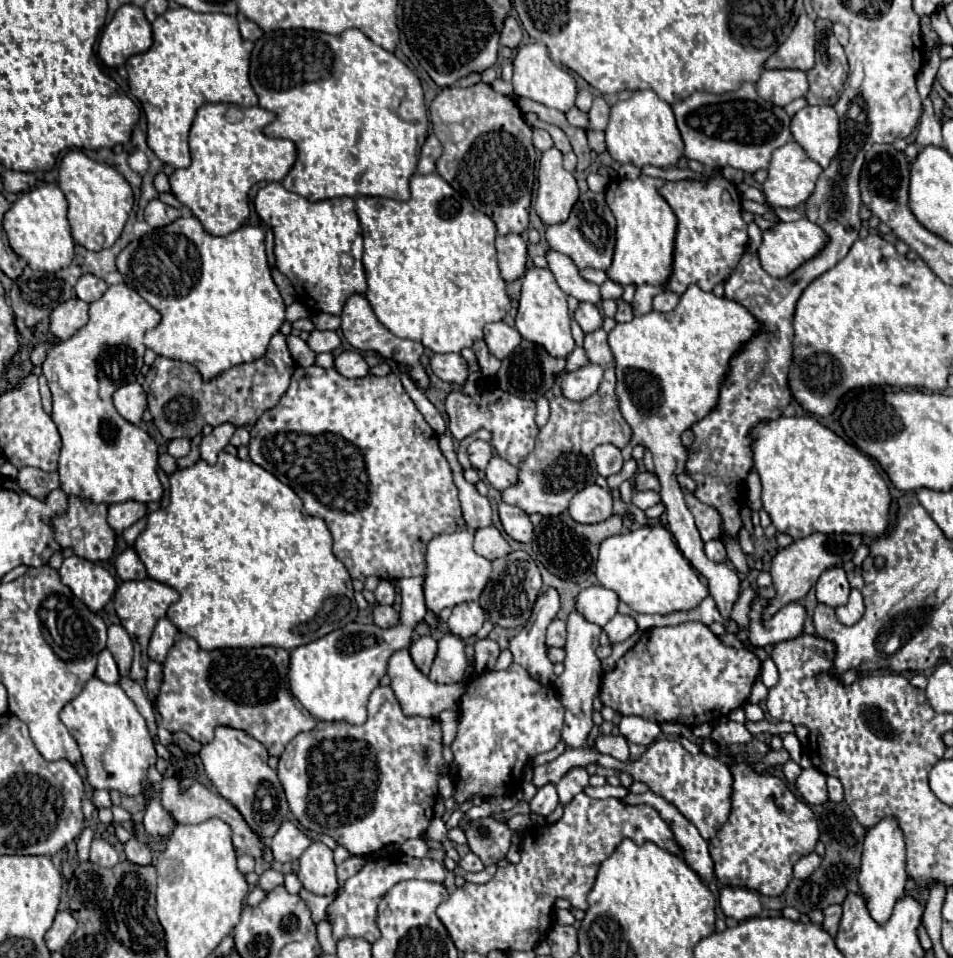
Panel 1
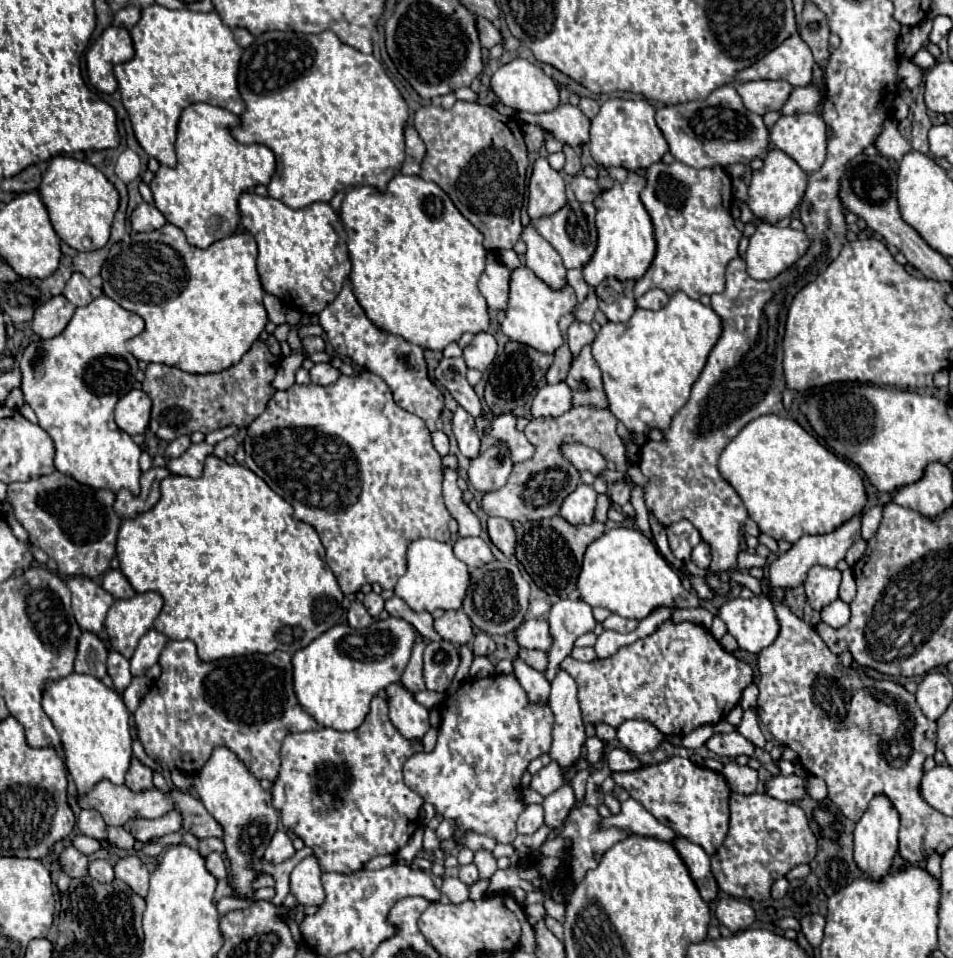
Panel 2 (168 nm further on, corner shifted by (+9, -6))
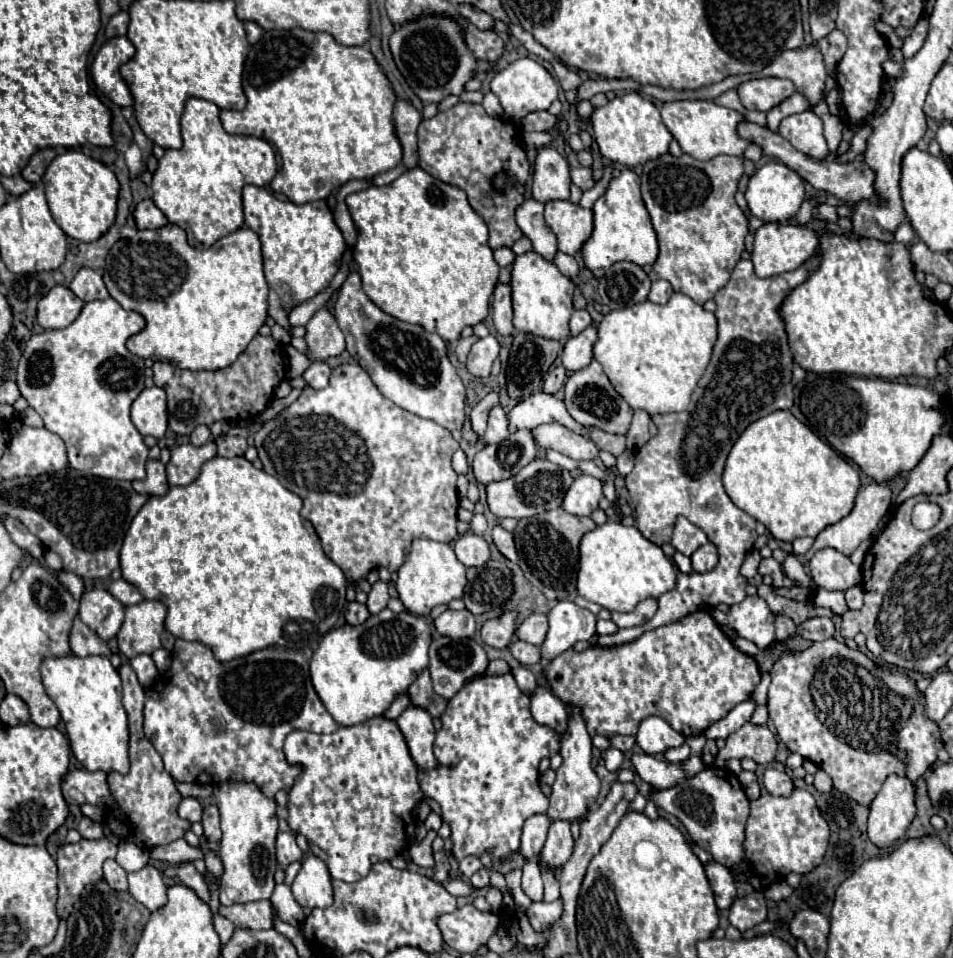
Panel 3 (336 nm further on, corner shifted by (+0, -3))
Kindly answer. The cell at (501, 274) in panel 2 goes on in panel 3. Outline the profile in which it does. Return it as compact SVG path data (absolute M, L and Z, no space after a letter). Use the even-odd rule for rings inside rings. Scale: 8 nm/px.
M497 284L495 296L493 296L493 324L495 324L497 334L511 336L515 332L511 318L513 318L511 288L509 288L509 284Z

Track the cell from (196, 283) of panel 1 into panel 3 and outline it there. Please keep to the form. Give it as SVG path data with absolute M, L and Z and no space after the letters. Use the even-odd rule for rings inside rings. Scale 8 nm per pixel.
M167 224L167 226L159 228L159 230L139 230L133 238L123 238L123 240L113 244L113 248L109 250L107 260L105 260L103 280L105 280L105 286L107 286L109 294L111 294L111 298L115 298L125 310L135 310L145 318L145 328L139 334L135 334L135 336L131 336L127 340L127 350L133 352L135 356L153 358L153 360L167 360L167 362L171 362L171 364L175 364L179 368L187 368L187 370L221 370L221 368L231 366L237 360L237 356L247 348L247 344L255 338L255 334L259 332L259 328L263 326L263 322L267 318L267 282L265 282L265 276L263 276L261 242L259 242L259 236L253 230L245 228L245 226L231 232L229 236L221 238L219 242L215 242L207 250L191 248L187 244L185 232L175 224Z

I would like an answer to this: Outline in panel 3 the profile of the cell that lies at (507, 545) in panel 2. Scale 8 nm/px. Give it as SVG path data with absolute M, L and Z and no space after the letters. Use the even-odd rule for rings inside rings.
M501 526L493 528L493 542L497 546L497 550L509 560L509 562L517 562L517 550L515 550L515 542L513 542L513 534L503 530Z

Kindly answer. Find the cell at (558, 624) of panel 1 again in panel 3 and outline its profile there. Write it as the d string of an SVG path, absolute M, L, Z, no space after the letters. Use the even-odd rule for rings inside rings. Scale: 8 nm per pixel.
M531 614L531 616L527 616L527 618L519 624L519 628L517 628L517 638L523 640L523 642L541 646L543 640L545 640L547 628L549 628L549 622L547 622L547 616L545 616L545 614Z

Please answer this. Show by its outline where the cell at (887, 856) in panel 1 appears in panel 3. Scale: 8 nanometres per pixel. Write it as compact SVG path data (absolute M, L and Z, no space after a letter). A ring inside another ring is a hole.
M891 774L875 800L869 814L869 838L879 846L893 846L903 838L911 820L915 818L915 788L907 776Z

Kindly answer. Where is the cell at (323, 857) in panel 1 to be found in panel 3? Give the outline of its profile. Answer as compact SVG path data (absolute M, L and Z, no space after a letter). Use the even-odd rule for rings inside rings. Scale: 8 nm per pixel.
M307 856L299 874L291 884L293 898L303 908L327 908L333 902L331 876L325 862L317 856Z

